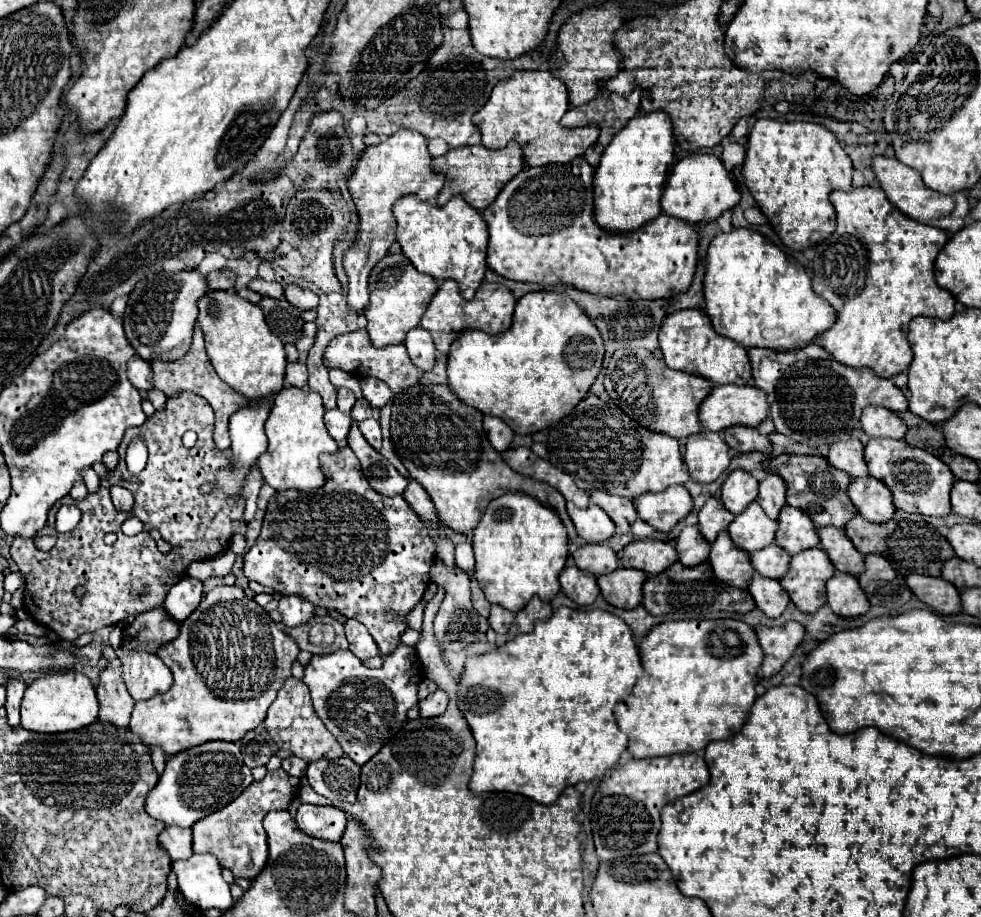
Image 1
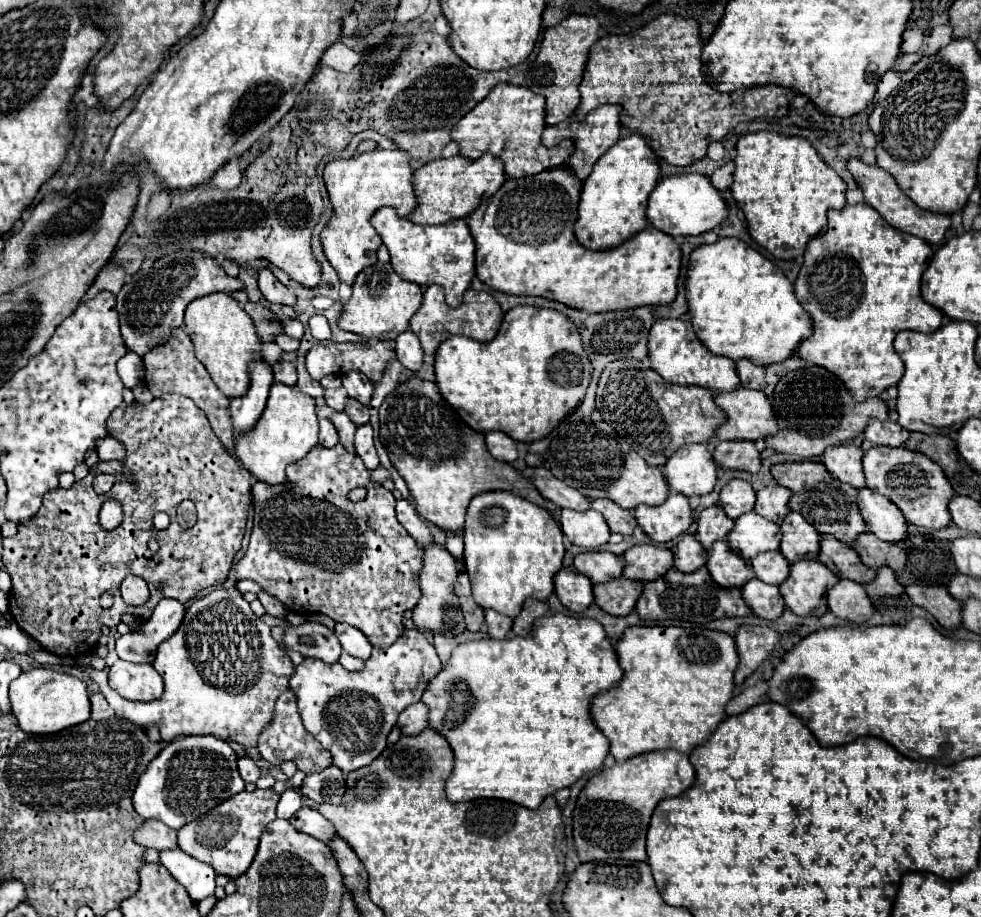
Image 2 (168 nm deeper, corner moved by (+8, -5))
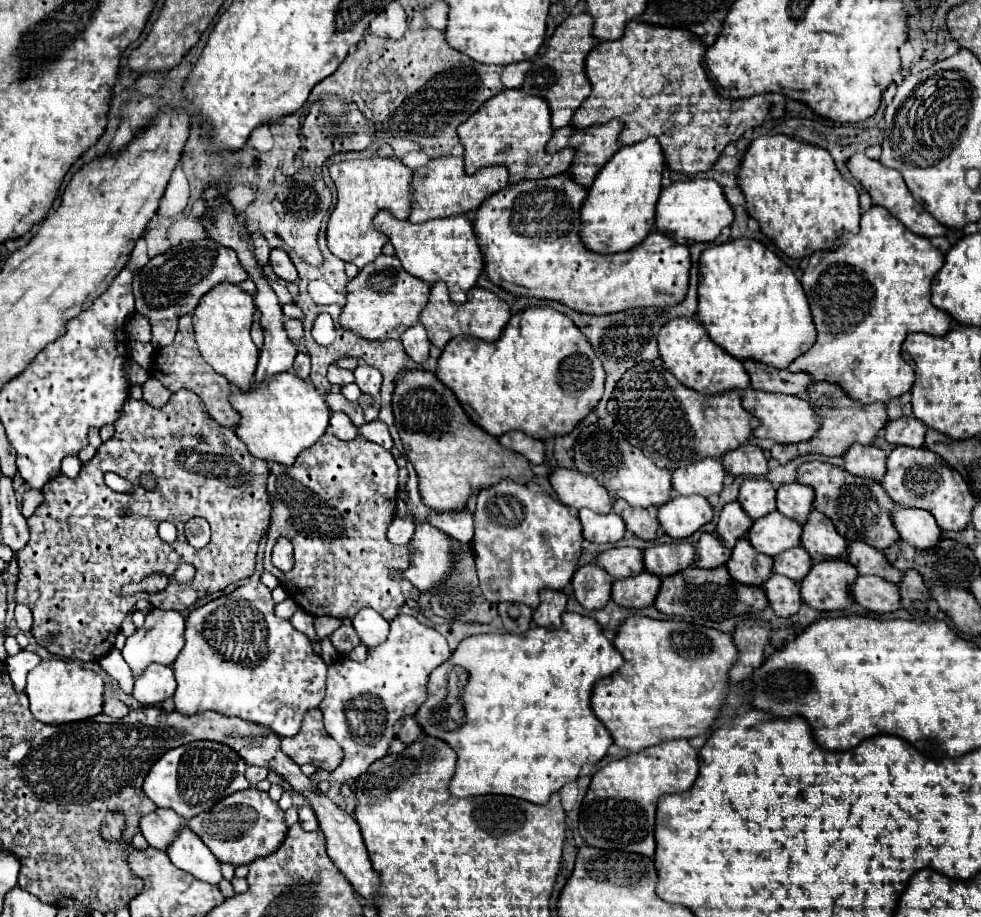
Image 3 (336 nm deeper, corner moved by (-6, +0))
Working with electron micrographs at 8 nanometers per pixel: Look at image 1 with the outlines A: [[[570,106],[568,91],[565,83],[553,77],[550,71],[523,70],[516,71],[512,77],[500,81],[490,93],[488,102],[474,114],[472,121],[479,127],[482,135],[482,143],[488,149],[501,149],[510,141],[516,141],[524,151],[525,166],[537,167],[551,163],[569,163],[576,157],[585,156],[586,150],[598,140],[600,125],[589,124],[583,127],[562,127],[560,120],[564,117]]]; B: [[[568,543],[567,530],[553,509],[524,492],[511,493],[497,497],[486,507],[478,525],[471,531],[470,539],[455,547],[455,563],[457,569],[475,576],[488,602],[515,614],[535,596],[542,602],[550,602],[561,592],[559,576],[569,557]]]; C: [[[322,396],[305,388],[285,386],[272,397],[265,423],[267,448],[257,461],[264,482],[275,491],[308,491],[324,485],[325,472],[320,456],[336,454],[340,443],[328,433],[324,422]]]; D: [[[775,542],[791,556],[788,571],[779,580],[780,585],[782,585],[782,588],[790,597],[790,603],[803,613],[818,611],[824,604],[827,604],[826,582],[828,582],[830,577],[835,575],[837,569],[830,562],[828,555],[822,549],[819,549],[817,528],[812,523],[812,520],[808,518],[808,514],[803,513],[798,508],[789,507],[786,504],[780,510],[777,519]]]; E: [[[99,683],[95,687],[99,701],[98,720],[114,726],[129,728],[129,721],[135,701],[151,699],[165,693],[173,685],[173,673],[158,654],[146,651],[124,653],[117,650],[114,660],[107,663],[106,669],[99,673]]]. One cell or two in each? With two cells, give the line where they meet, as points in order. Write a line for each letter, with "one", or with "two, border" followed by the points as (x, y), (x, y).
A: one
B: two, border (470, 539), (474, 556), (472, 574)
C: one
D: two, border (818, 547), (805, 548), (790, 555)
E: two, border (116, 656), (120, 659), (120, 671), (127, 692), (135, 700)

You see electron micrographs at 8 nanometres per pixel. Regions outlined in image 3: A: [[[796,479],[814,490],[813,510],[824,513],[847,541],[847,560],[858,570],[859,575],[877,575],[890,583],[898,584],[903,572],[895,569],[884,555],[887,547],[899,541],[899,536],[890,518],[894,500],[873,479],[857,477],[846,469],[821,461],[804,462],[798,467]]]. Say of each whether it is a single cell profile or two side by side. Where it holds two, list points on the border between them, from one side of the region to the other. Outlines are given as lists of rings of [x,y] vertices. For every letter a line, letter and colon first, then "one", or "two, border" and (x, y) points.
A: two, border (848, 543), (851, 540), (864, 540), (882, 552)

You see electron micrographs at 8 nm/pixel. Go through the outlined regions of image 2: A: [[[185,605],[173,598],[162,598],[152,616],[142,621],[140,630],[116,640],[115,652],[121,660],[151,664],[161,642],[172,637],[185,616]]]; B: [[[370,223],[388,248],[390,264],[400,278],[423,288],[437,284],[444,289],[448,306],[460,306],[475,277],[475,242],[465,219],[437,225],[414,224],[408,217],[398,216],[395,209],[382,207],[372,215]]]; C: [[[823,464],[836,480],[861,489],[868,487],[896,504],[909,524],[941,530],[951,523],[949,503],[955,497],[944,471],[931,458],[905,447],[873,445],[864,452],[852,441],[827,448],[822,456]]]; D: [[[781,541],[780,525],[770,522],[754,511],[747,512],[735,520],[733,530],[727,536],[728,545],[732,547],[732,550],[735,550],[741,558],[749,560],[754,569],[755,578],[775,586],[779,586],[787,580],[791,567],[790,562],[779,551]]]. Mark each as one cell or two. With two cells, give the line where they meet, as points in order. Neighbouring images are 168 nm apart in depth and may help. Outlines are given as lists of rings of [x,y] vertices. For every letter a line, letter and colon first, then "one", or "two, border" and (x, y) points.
A: one
B: one
C: two, border (865, 452), (862, 457), (862, 471), (866, 486)
D: two, border (778, 550), (757, 553), (749, 561)

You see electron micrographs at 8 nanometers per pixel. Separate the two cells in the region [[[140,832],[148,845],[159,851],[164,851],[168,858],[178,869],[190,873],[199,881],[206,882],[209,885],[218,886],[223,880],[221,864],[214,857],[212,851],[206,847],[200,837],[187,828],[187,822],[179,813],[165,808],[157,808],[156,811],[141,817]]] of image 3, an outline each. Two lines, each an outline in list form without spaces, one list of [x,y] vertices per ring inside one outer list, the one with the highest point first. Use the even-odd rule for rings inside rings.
[[[157,808],[156,811],[141,817],[139,824],[140,832],[148,845],[164,852],[177,839],[178,834],[187,828],[186,820],[179,813],[165,808]]]
[[[184,828],[165,852],[178,869],[190,873],[199,881],[218,886],[223,880],[218,859],[190,828]]]

